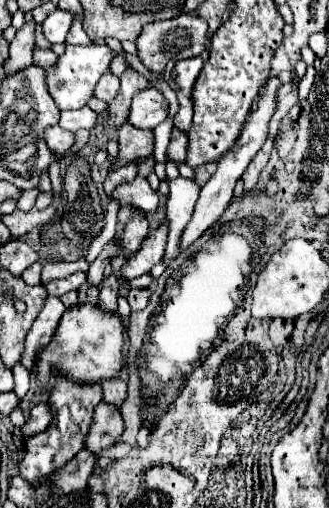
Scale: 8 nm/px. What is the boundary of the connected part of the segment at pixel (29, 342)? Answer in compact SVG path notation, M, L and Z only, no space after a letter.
M48 297L46 299L44 309L40 311L38 319L34 321L34 325L32 325L32 329L28 331L28 337L26 337L26 351L24 351L24 357L22 357L22 365L26 369L34 367L36 349L50 343L50 339L56 331L56 325L58 325L64 311L66 311L66 307L58 297Z

